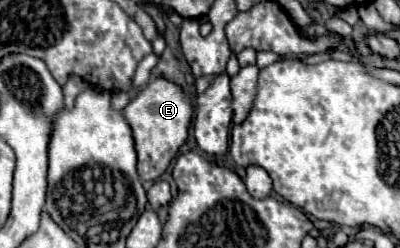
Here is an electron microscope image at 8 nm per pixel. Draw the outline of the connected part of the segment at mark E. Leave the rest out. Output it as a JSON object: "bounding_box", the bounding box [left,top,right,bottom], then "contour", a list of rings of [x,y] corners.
{"bounding_box":[123,77,193,181],"contour":[[[163,77],[151,81],[127,103],[127,107],[123,109],[123,117],[127,119],[133,131],[135,151],[139,157],[137,171],[141,179],[155,181],[169,167],[171,159],[177,155],[179,147],[185,143],[189,135],[191,115],[193,115],[193,107],[191,101],[183,95],[183,89]]]}

